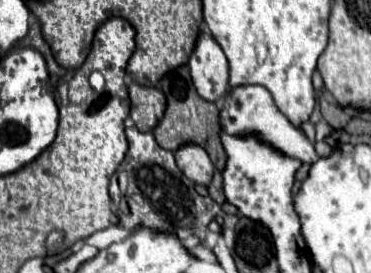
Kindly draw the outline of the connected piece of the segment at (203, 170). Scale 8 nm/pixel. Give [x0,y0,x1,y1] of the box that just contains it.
[175,144,215,186]

